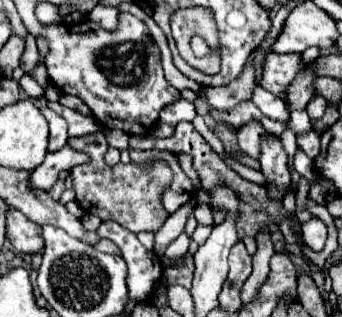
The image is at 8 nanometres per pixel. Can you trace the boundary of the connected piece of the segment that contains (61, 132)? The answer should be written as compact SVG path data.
M43 108L41 112L49 122L49 152L61 150L67 144L67 138L69 138L67 122L59 114L55 114L51 108Z

